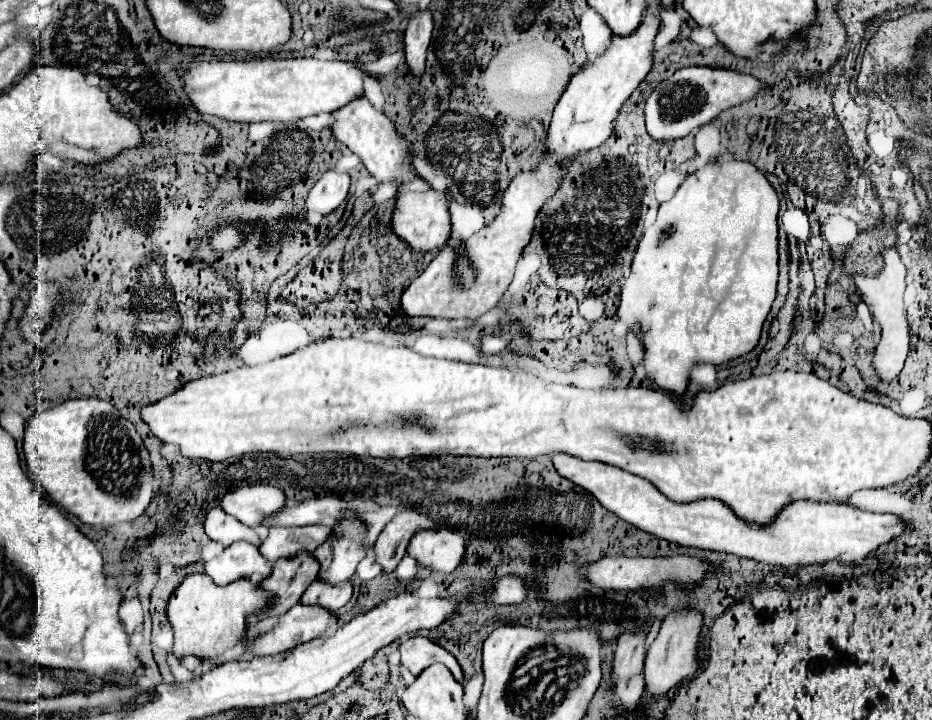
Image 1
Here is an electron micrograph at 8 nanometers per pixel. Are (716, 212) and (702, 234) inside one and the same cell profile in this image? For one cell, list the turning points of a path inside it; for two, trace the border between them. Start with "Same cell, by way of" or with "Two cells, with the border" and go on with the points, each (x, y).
Same cell, by way of (708, 223)

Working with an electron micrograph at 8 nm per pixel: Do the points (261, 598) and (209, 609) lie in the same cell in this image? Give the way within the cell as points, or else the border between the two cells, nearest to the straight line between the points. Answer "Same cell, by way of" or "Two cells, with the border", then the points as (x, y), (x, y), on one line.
Same cell, by way of (235, 600)

